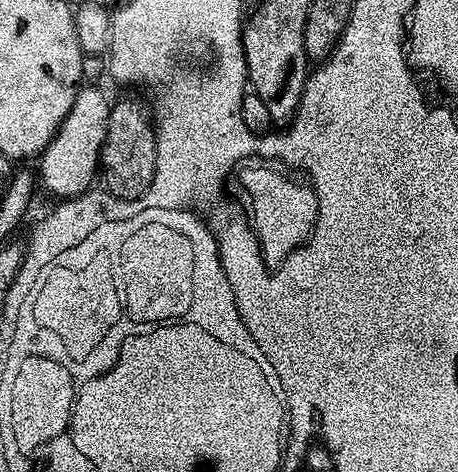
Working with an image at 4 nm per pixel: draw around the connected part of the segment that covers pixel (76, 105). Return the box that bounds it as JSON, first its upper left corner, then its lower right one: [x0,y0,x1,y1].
[37,85,112,199]

